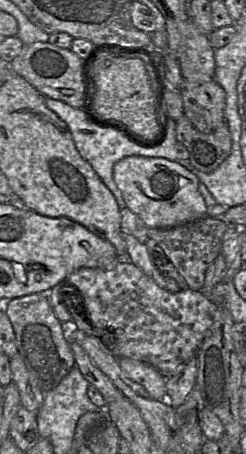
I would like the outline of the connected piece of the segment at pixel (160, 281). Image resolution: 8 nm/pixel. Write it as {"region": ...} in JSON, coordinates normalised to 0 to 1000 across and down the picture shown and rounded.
{"region":[[[496,511],[496,524],[512,537],[512,568],[533,579],[569,590],[589,606],[610,610],[659,637],[695,645],[715,645],[740,639],[703,615],[667,608],[646,597],[618,575],[606,553],[585,535],[573,535],[520,513]]]}

